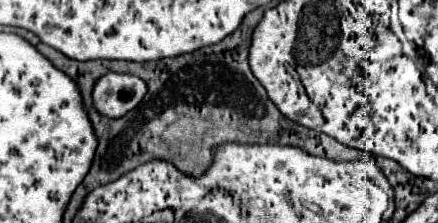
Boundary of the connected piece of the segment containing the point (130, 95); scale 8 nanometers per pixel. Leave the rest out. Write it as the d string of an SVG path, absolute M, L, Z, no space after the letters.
M106 73L94 85L94 107L106 117L122 117L138 107L146 95L146 83L136 75Z

